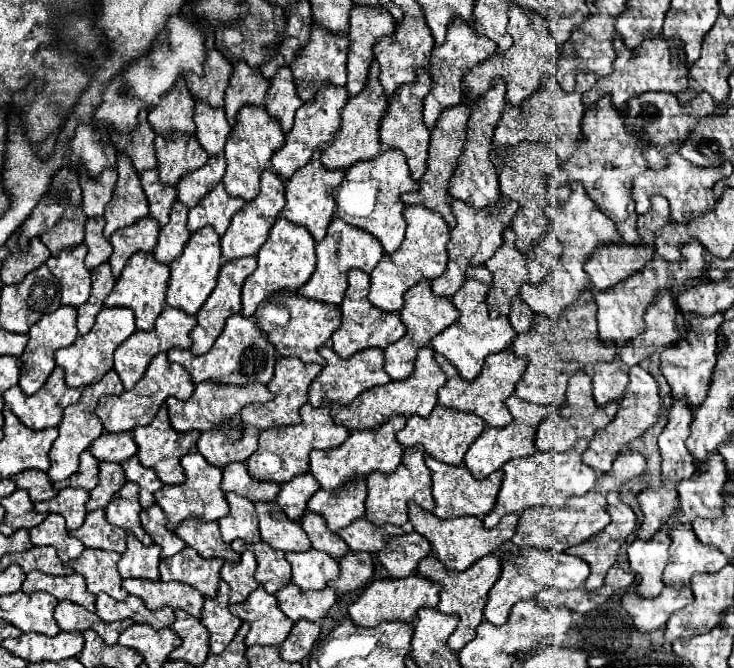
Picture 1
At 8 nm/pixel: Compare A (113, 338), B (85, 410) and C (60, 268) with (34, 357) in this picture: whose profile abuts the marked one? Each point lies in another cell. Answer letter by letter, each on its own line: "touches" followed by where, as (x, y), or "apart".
A: touches (63, 347)
B: apart
C: touches (70, 305)

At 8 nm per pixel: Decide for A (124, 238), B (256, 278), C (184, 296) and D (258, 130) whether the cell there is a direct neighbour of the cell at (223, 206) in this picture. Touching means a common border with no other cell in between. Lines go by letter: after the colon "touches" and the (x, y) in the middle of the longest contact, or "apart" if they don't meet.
A: apart
B: apart
C: touches (210, 226)
D: touches (231, 194)

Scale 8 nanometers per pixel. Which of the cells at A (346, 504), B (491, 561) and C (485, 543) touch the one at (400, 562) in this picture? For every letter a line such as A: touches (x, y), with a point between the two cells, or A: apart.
A: apart
B: touches (420, 560)
C: touches (425, 537)

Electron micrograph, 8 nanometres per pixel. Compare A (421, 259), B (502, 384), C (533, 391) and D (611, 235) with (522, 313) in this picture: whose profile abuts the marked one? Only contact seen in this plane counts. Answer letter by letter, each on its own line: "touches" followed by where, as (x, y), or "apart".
A: apart
B: apart
C: touches (529, 328)
D: touches (526, 303)

